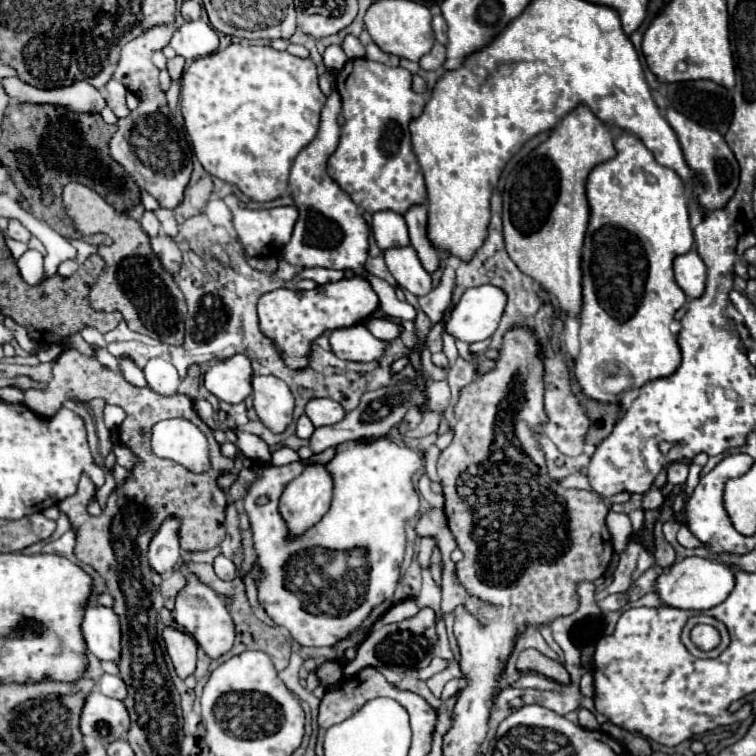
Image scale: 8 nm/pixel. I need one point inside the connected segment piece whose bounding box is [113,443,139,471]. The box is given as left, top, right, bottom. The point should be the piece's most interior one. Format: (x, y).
(126, 458)

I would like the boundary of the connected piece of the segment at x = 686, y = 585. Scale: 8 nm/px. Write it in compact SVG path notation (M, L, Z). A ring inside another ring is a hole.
M705 557L681 559L673 563L669 569L665 569L665 573L657 579L657 593L667 605L679 607L679 609L695 609L695 611L705 611L723 603L733 591L733 587L735 587L733 567Z

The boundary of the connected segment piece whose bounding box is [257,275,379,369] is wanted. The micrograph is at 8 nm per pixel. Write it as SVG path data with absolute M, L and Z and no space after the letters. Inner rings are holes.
M353 275L349 279L341 279L337 283L319 285L313 291L291 291L291 289L275 289L265 293L259 299L257 313L261 331L273 339L283 351L283 359L289 367L299 369L307 363L309 345L323 333L333 331L337 327L353 327L369 319L379 309L379 297L367 277Z

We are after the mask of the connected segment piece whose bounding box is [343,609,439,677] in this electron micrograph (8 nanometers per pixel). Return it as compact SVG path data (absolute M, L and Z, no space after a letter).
M421 609L415 617L405 619L401 623L391 623L383 627L375 625L369 631L367 639L359 645L357 657L343 667L343 673L347 677L353 677L365 667L389 667L389 669L395 669L397 673L401 673L401 669L411 669L411 667L423 669L431 663L437 641L439 637L437 637L437 627L435 627L435 613L433 609Z

